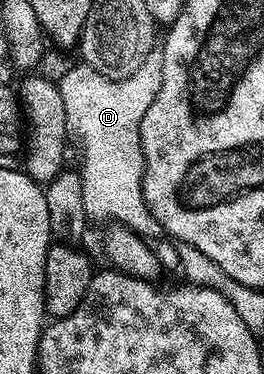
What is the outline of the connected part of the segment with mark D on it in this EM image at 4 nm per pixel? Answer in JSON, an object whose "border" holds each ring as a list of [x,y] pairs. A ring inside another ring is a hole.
{"border":[[[154,51],[126,79],[110,79],[83,63],[70,66],[58,77],[68,136],[75,148],[76,145],[80,148],[78,172],[82,179],[82,199],[86,199],[86,215],[93,222],[124,225],[145,239],[159,238],[162,233],[158,219],[146,207],[142,191],[144,156],[140,128],[150,103],[154,103],[154,95],[158,95],[158,87],[162,87],[163,62],[163,52]]]}

